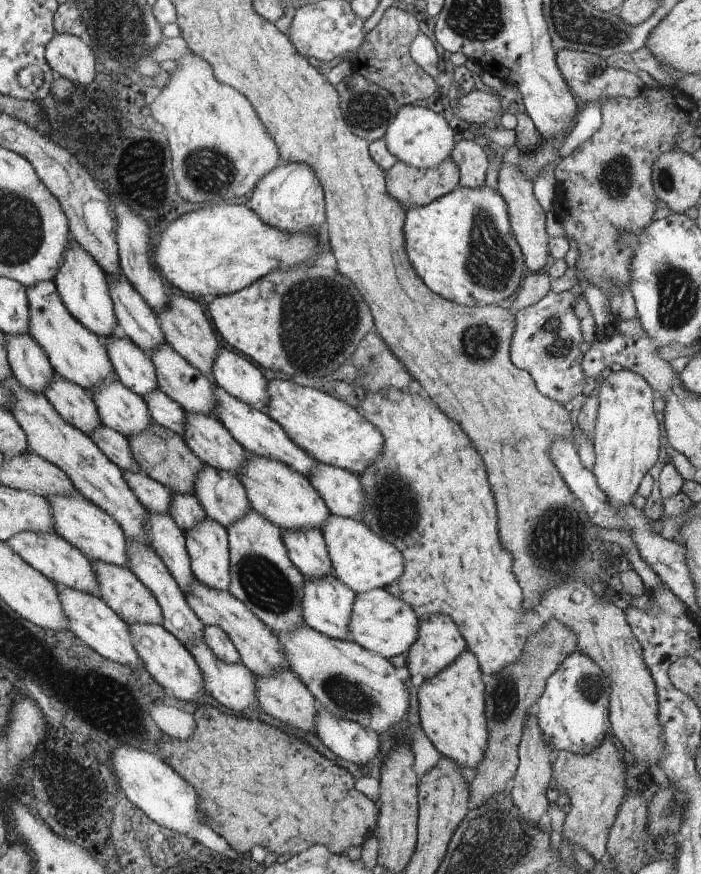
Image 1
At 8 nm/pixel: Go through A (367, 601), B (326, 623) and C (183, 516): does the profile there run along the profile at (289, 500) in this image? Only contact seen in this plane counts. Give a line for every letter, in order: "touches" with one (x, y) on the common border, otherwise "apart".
A: apart
B: apart
C: apart

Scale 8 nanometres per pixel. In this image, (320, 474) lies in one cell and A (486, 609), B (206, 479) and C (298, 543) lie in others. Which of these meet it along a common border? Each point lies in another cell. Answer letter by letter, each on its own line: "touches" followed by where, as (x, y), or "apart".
A: touches (363, 496)
B: apart
C: apart

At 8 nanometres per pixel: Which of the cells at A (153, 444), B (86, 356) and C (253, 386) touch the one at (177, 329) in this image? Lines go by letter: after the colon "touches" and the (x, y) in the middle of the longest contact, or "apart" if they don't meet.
A: apart
B: apart
C: touches (213, 364)

